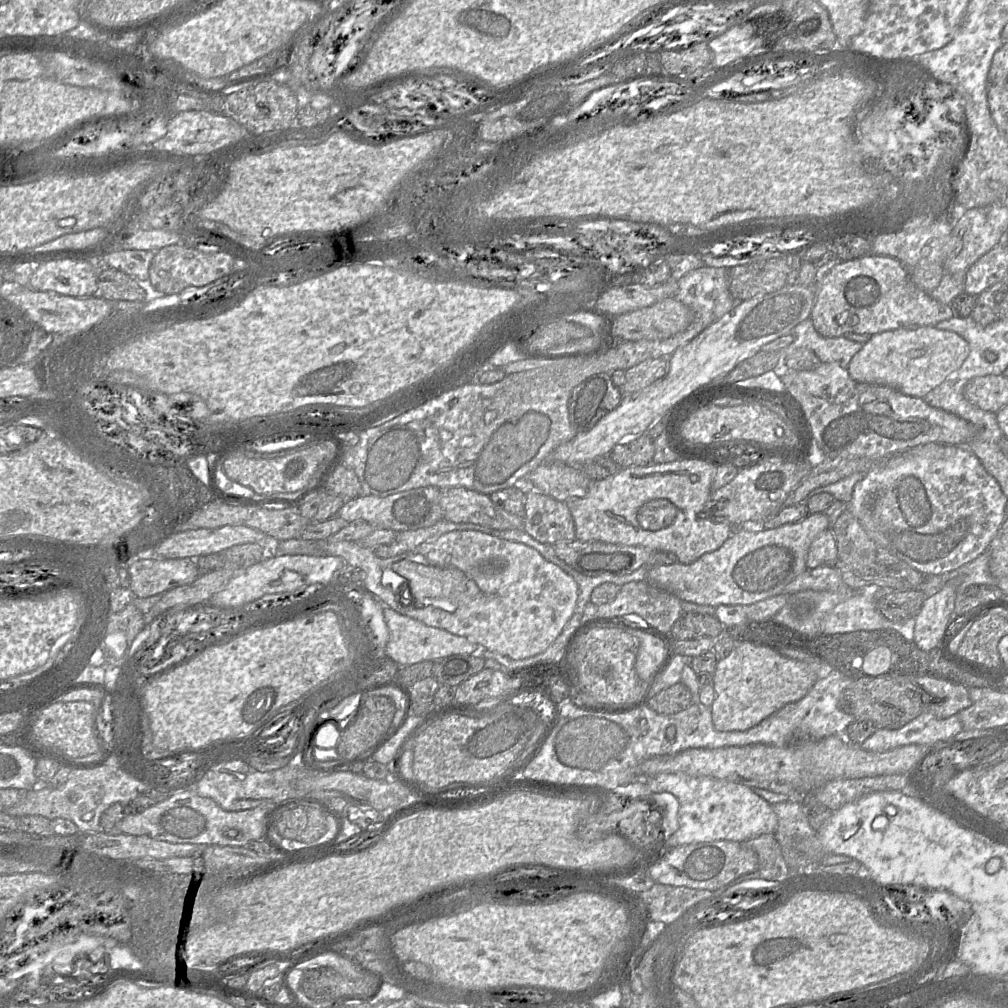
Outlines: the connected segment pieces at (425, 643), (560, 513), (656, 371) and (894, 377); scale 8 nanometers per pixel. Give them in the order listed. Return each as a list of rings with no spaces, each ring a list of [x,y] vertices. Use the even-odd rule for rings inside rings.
[[[383,605],[383,614],[390,635],[385,649],[386,656],[399,666],[408,666],[426,660],[442,659],[451,655],[476,654],[481,650],[474,641],[466,637],[427,626],[418,620],[396,612],[387,605]]]
[[[526,488],[523,530],[548,545],[576,539],[575,521],[566,502],[535,489]]]
[[[669,358],[646,359],[625,371],[625,383],[621,391],[623,396],[643,390],[669,370]]]
[[[935,326],[901,328],[872,335],[853,356],[847,370],[856,382],[889,386],[907,396],[923,399],[958,370],[969,353],[968,342],[955,332]]]

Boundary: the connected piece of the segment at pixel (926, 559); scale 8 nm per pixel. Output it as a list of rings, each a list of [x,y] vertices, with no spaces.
[[[945,445],[945,455],[940,459],[920,457],[903,451],[888,458],[880,467],[870,470],[856,483],[848,509],[858,519],[868,536],[893,556],[907,563],[922,575],[942,575],[973,561],[986,551],[1006,518],[1006,496],[998,482],[984,469],[979,459],[967,446]]]

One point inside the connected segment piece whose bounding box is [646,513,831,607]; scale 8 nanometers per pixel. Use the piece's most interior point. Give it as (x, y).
(750, 566)

